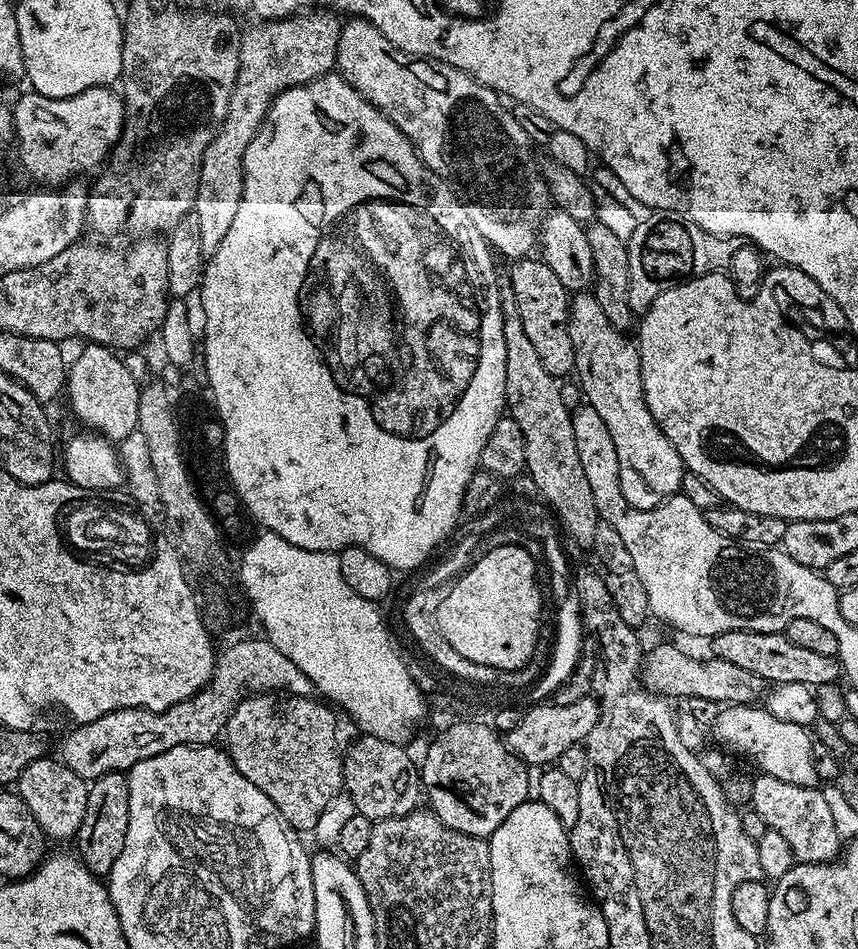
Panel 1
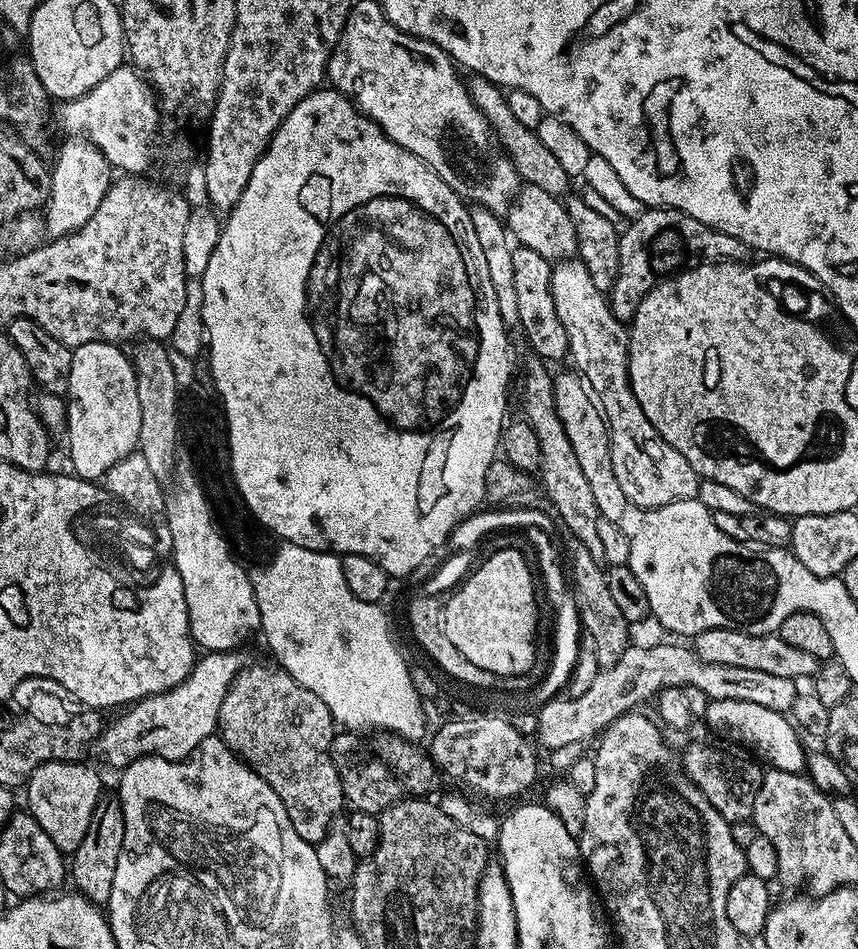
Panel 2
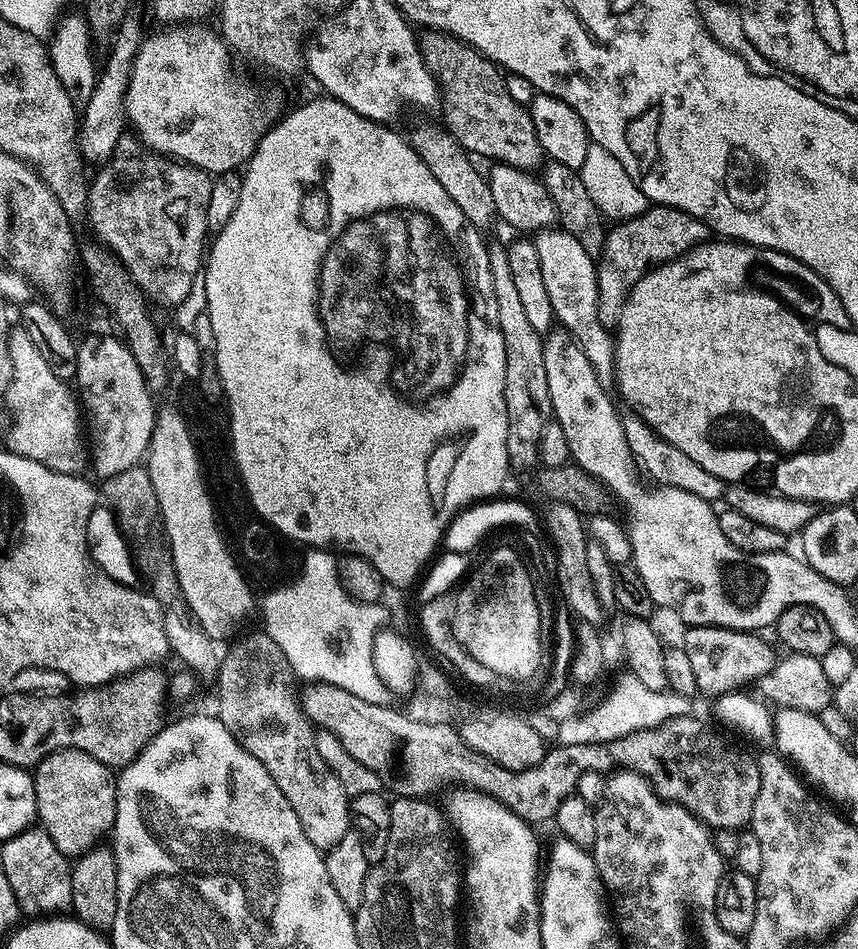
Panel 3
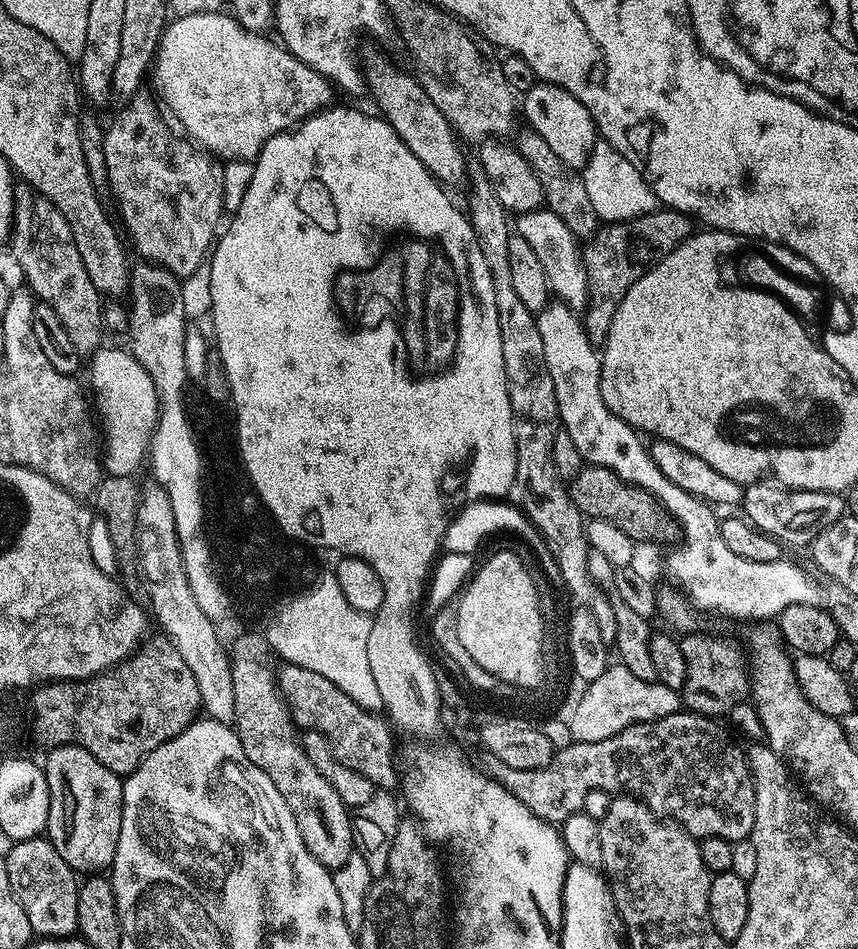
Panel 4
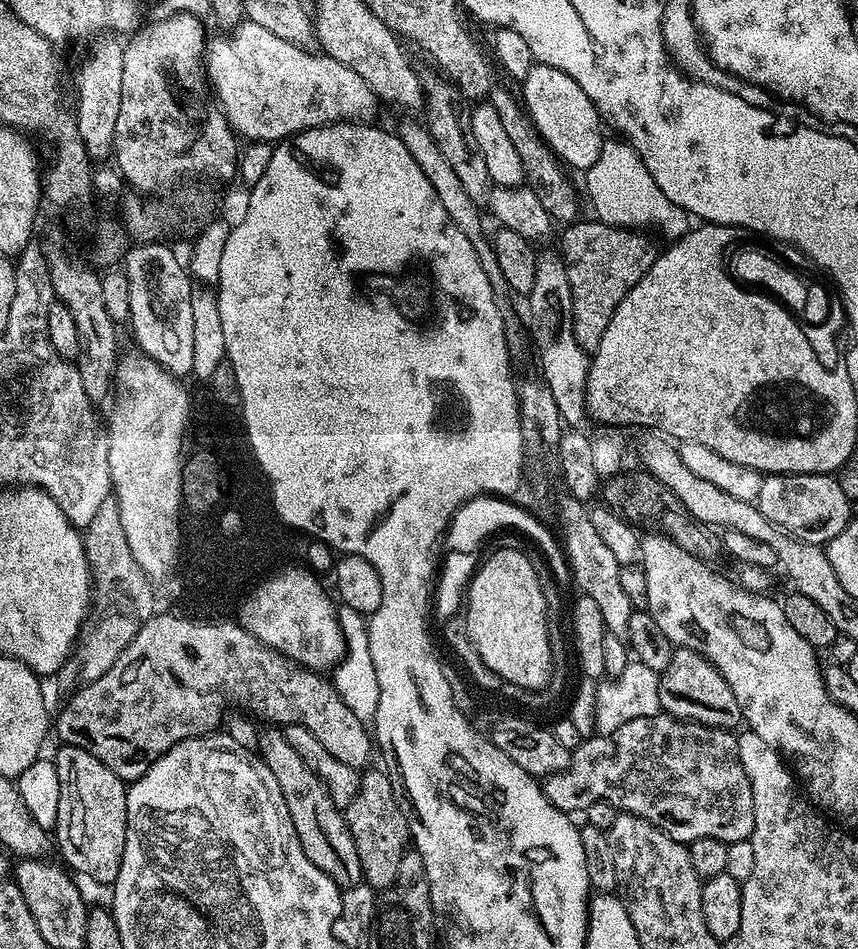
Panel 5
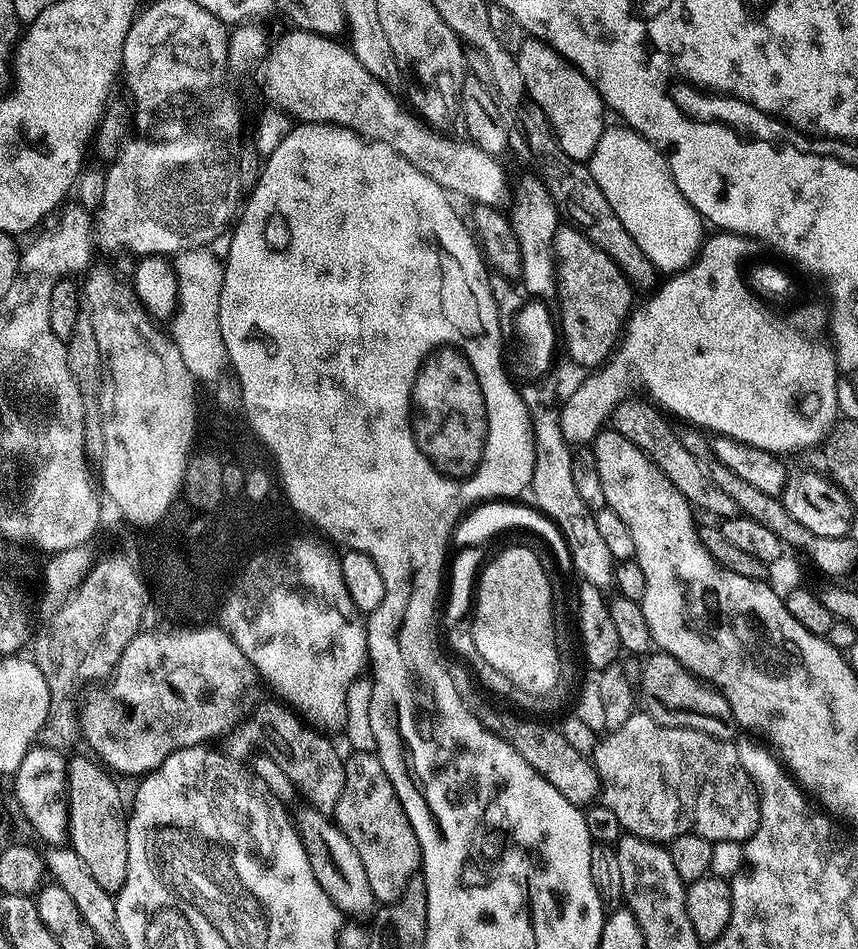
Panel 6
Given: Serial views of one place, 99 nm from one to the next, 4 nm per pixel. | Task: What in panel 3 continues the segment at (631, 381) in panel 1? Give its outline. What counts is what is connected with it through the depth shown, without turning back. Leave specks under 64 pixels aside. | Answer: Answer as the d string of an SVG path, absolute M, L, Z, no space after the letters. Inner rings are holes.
M553 226L535 233L536 245L538 246L538 259L542 265L542 279L546 285L546 295L550 298L550 306L554 306L556 324L563 331L571 334L576 339L576 345L590 358L590 366L594 366L594 374L598 374L598 382L605 386L612 386L616 383L616 342L613 333L598 318L598 282L596 281L597 261L586 250L582 250L582 245L578 243L578 238L574 234L565 232L559 226ZM625 415L623 422L626 446L632 455L632 463L635 471L645 481L653 480L648 482L662 488L686 490L690 494L698 494L698 498L709 502L719 501L723 497L726 487L725 481L718 479L714 474L710 474L710 470L698 466L698 462L694 462L694 458L690 458L690 454L682 454L682 450L678 450L678 446L674 446L657 436L656 431L641 416Z

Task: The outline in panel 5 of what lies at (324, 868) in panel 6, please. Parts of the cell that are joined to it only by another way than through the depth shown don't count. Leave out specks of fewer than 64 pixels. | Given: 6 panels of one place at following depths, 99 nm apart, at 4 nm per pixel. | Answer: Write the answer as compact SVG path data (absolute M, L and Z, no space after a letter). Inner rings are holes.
M276 726L265 728L259 733L258 755L278 782L290 812L290 822L294 822L294 830L306 858L310 858L310 862L314 862L314 866L318 866L318 870L339 884L341 889L361 883L358 850L354 850L354 838L348 829L345 813L330 798L318 774L314 774L314 770L302 762L302 754L298 754L298 750L286 742L283 731Z

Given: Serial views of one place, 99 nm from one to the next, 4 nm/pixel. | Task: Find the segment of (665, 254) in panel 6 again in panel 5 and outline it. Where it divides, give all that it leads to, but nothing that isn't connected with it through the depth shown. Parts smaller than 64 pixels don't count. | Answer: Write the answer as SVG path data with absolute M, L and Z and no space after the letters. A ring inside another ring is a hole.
M605 139L602 150L598 154L598 162L586 169L588 176L588 196L592 199L595 219L601 224L613 224L616 228L648 230L644 228L660 228L664 236L679 238L689 231L690 217L683 212L662 190L658 190L658 182L646 170L642 158L623 139Z

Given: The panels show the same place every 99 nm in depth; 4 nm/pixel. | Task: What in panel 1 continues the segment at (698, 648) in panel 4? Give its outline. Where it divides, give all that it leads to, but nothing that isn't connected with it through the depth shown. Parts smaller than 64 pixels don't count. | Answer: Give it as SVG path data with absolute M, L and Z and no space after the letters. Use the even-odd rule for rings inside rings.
M730 630L711 637L711 655L722 662L730 662L741 670L750 670L750 674L758 674L769 685L798 682L809 686L824 683L835 684L841 679L840 661L836 656L817 654L805 650L802 646L794 646L783 634L778 632L747 632L746 630Z

